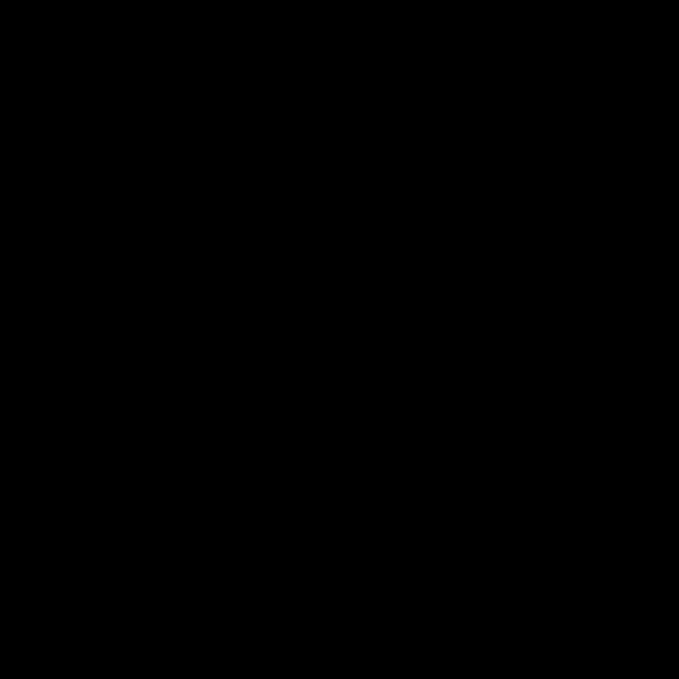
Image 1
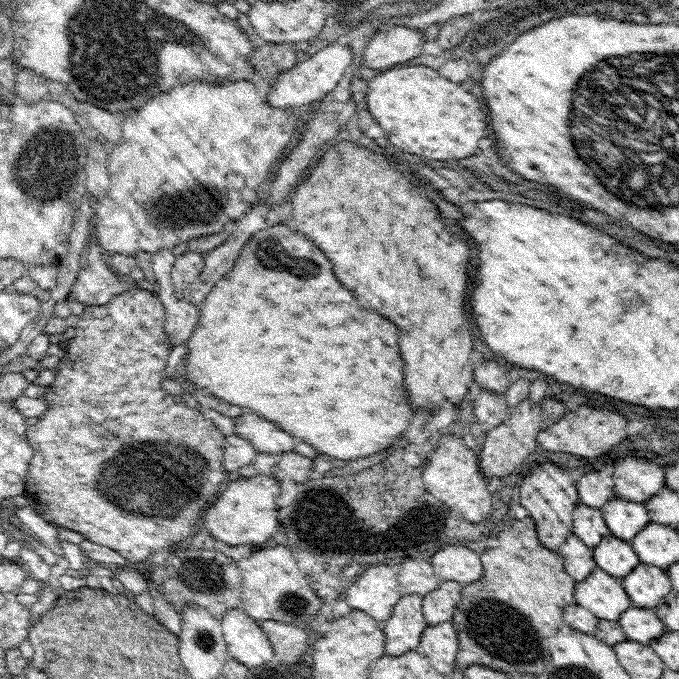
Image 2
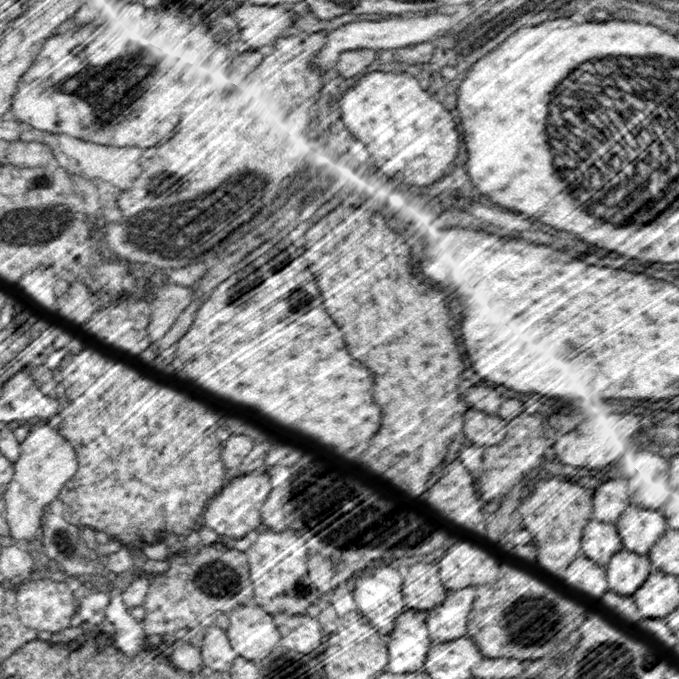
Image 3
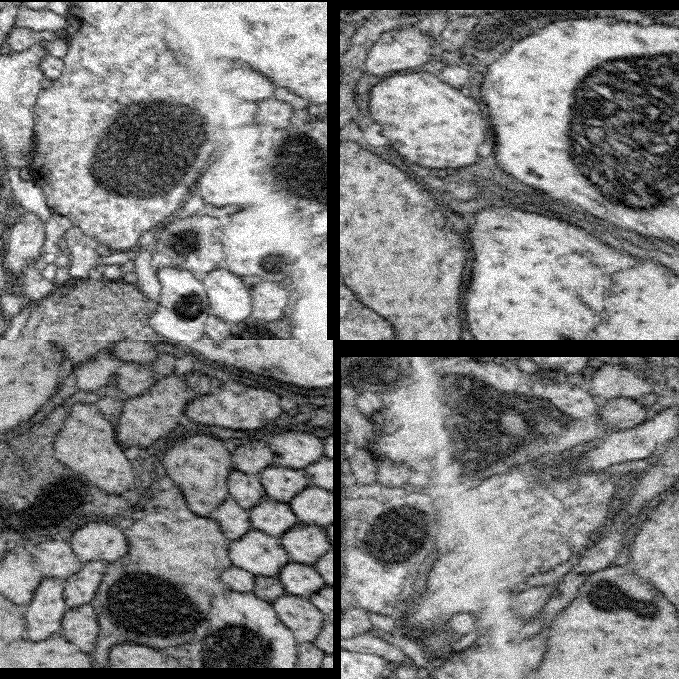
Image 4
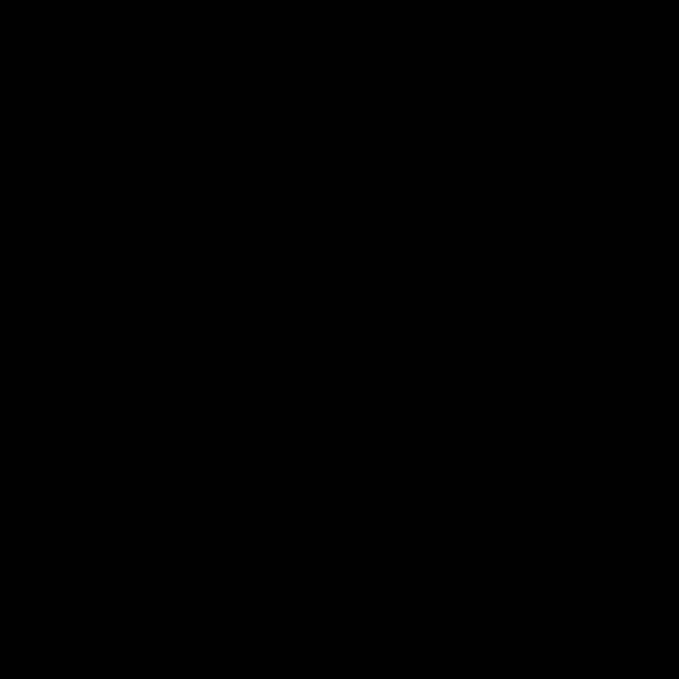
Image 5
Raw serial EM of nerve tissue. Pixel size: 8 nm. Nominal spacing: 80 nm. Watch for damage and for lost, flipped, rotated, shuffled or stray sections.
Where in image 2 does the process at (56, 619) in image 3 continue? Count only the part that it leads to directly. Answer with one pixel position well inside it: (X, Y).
(6, 576)

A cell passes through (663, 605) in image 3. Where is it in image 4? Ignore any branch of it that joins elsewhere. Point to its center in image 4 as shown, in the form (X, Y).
(305, 543)

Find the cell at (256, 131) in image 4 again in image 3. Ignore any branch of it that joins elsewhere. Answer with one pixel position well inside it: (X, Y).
(239, 506)

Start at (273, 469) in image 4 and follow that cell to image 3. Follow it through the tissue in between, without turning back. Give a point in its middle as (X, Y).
(639, 530)

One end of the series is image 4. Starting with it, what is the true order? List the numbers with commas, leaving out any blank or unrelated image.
4, 2, 3

